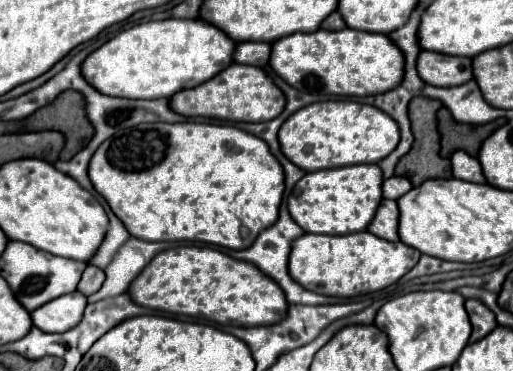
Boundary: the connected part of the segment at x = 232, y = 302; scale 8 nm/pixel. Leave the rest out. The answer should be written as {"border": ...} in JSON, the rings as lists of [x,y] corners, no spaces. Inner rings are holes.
{"border":[[[181,245],[177,249],[161,251],[151,263],[131,281],[127,289],[133,303],[141,307],[187,317],[203,317],[219,325],[253,325],[275,323],[285,313],[285,295],[277,283],[265,279],[249,263],[241,263],[217,249]]]}

